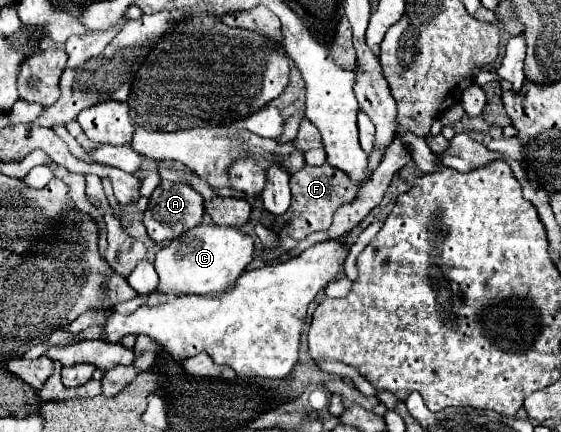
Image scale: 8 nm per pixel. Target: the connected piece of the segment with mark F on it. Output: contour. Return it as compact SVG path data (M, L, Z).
M324 163L320 167L306 165L302 171L294 173L290 177L290 189L294 189L292 191L292 205L282 217L276 217L276 225L274 225L274 233L280 237L282 245L280 245L280 249L274 249L274 251L262 251L264 263L272 263L272 259L276 259L282 253L290 251L292 247L296 247L298 241L302 241L306 235L310 235L314 231L328 229L336 209L342 203L352 201L356 197L358 189L360 189L360 183L354 185L348 179L348 175L344 175L342 171L336 171L332 165Z

